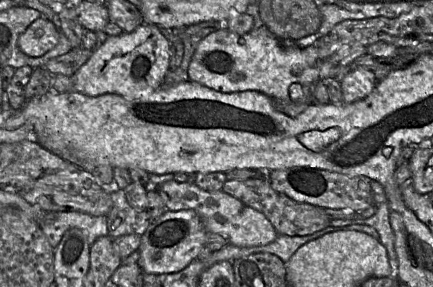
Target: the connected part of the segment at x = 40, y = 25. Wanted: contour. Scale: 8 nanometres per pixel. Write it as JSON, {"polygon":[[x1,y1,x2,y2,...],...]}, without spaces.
{"polygon":[[40,17,19,36,18,44,23,53,40,57,59,43,61,31,49,19]]}

